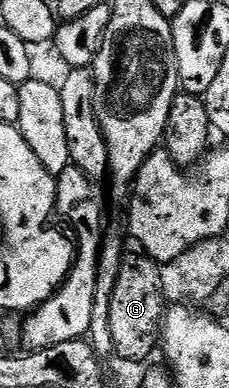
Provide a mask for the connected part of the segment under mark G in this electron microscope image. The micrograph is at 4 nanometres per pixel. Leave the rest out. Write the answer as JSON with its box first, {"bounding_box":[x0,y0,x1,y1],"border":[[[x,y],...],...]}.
{"bounding_box":[109,255,167,361],"border":[[[148,255],[140,256],[126,256],[119,269],[119,279],[115,281],[115,291],[111,295],[109,314],[113,352],[125,361],[145,361],[156,349],[158,352],[167,312],[161,265]]]}

